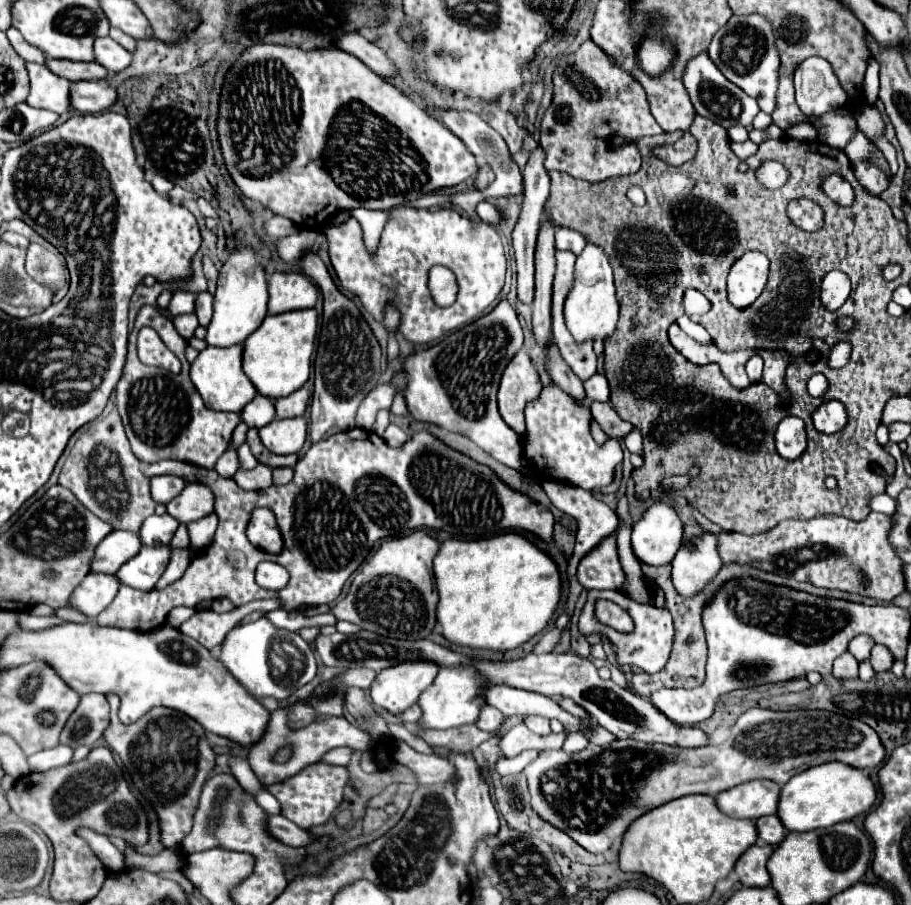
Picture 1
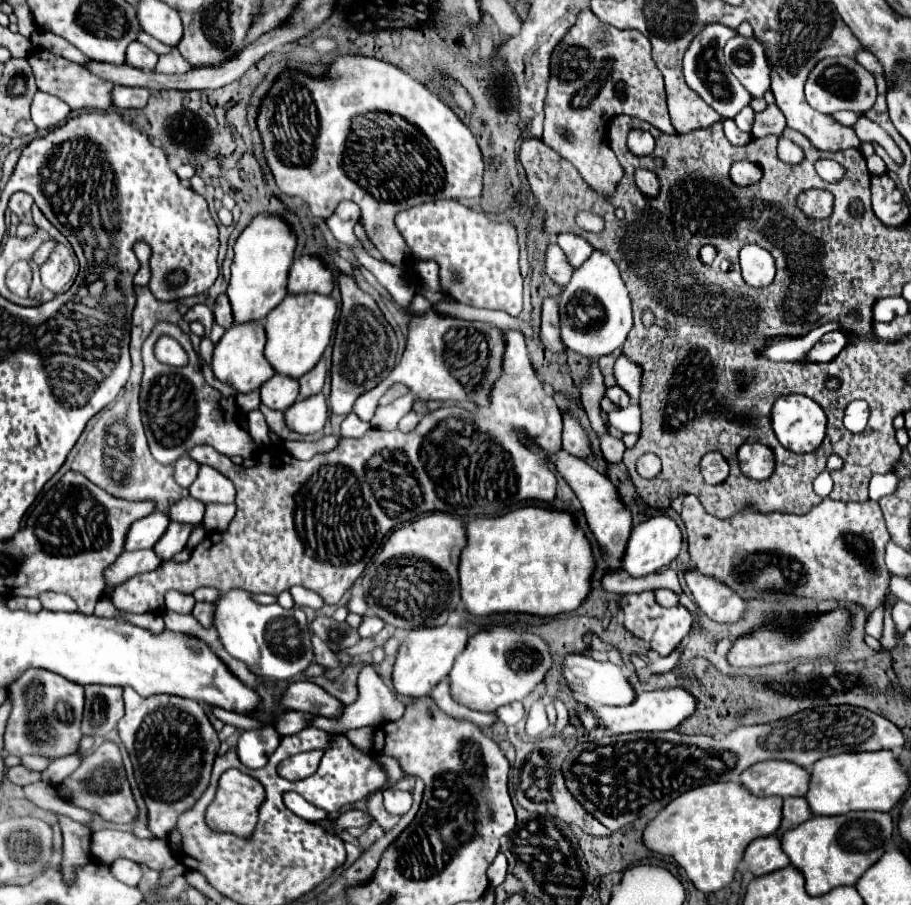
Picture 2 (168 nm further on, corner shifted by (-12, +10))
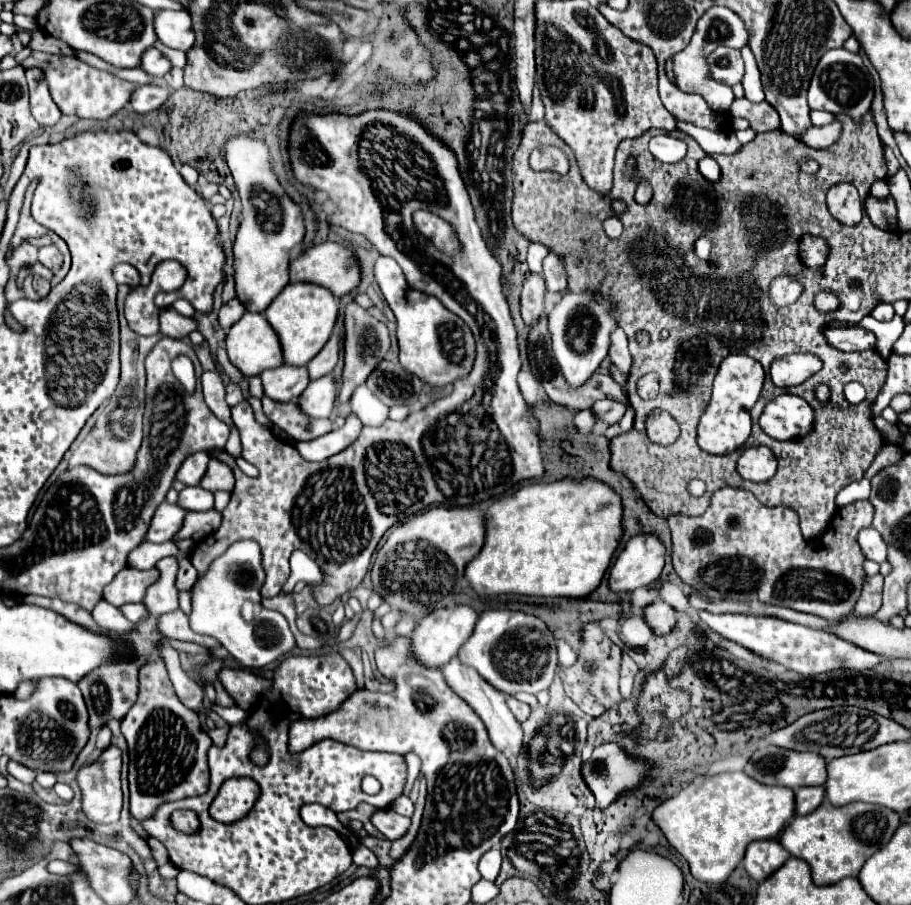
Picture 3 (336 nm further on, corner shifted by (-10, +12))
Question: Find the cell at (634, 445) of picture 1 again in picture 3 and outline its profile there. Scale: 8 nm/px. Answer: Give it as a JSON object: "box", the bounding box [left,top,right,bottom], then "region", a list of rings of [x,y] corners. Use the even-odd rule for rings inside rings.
{"box":[575,408,597,432],"region":[[[589,408],[589,410],[583,410],[583,412],[579,412],[577,416],[575,416],[575,424],[577,424],[577,428],[579,428],[579,432],[589,432],[595,424],[597,424],[597,414]]]}

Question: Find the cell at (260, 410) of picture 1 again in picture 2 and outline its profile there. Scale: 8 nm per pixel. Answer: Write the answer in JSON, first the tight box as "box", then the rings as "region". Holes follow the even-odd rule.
{"box":[261,374,299,410],"region":[[[275,374],[261,386],[261,402],[273,410],[287,410],[299,396],[299,382],[291,376]]]}

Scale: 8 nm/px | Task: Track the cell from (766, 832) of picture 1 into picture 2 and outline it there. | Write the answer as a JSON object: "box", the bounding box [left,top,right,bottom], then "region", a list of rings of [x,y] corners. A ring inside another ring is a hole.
{"box":[783,798,811,824],"region":[[[785,798],[783,802],[783,818],[793,824],[801,824],[811,818],[811,808],[807,808],[805,798]]]}

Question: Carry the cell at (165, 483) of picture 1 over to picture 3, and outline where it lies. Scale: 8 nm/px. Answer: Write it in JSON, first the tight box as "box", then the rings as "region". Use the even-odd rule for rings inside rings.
{"box":[177,452,209,486],"region":[[[207,452],[191,454],[189,458],[185,458],[181,468],[177,470],[177,480],[183,482],[185,486],[197,486],[199,480],[203,478],[205,470],[207,470],[207,462],[209,462],[209,454]]]}

